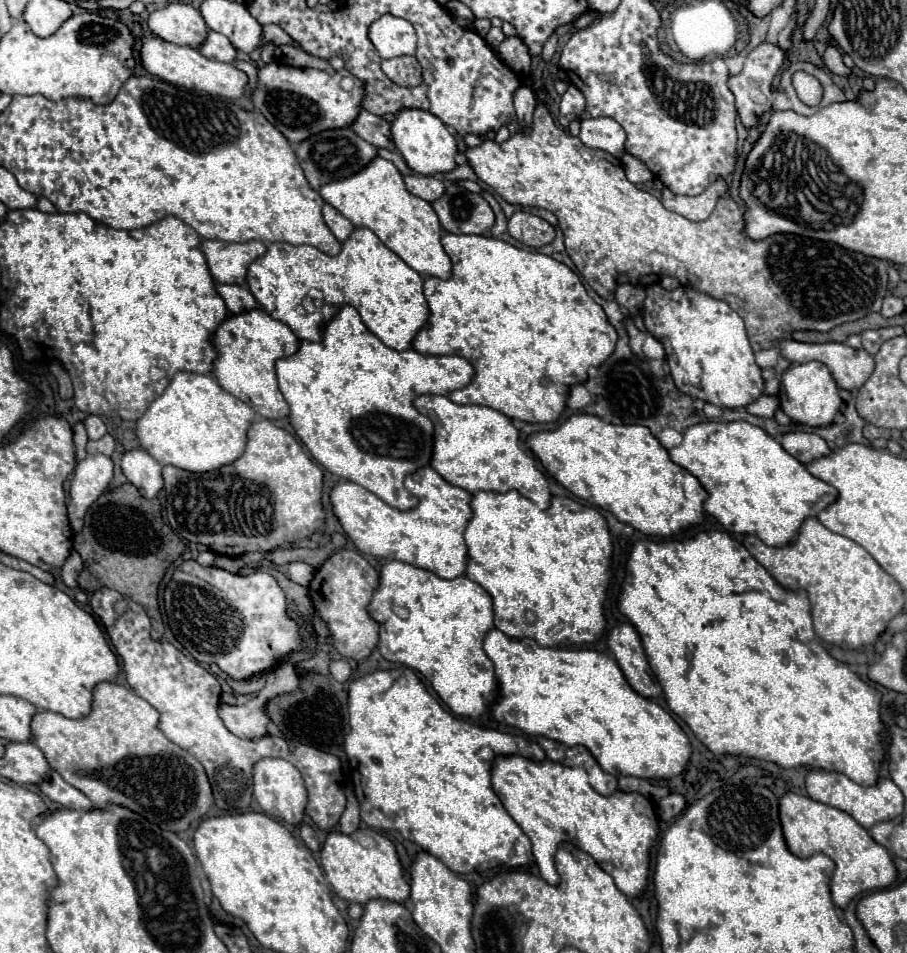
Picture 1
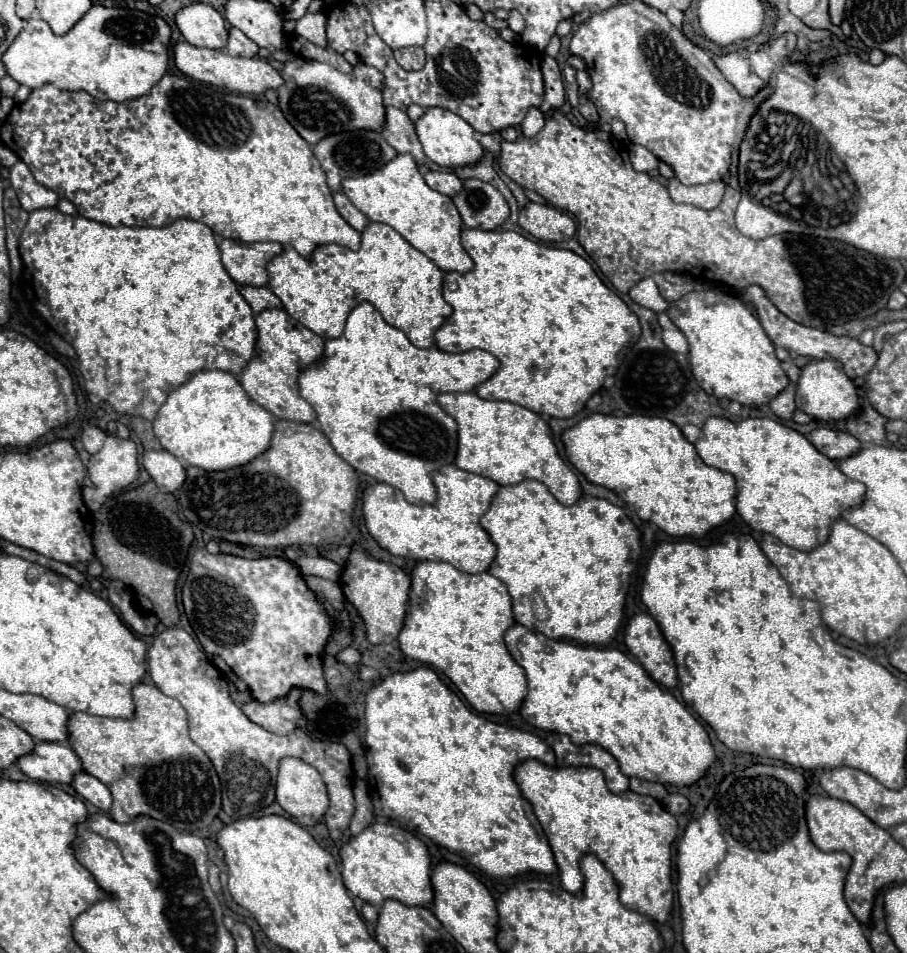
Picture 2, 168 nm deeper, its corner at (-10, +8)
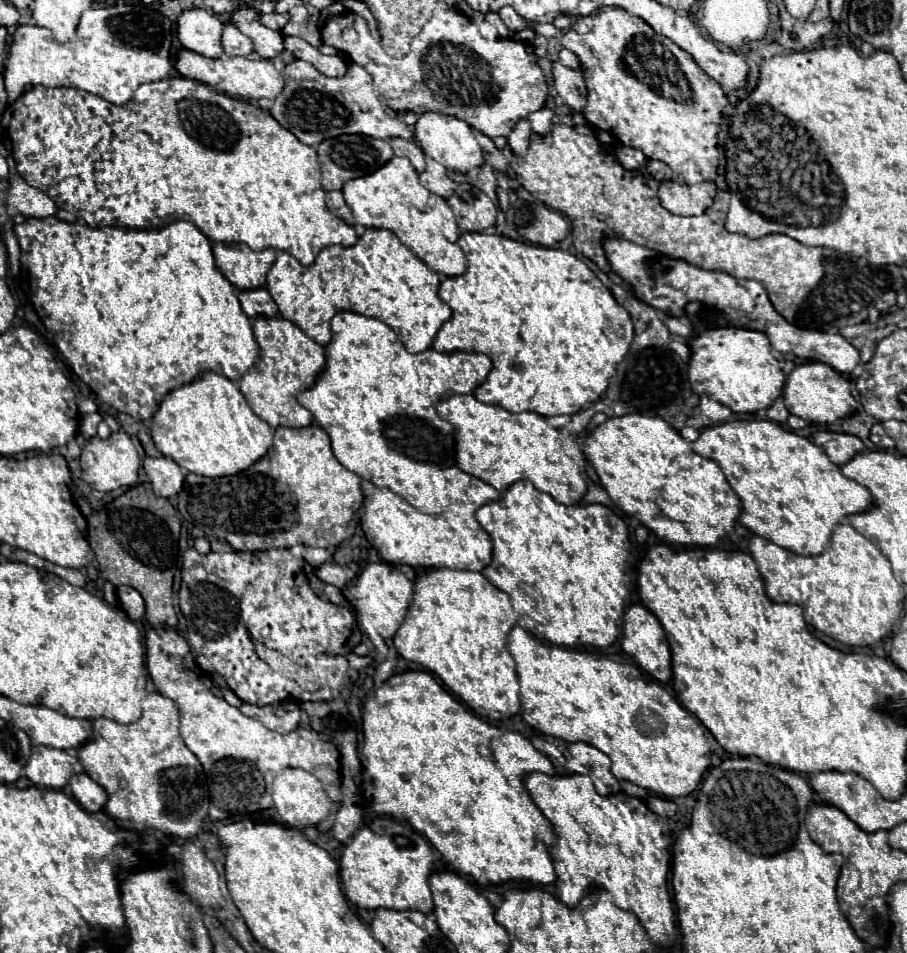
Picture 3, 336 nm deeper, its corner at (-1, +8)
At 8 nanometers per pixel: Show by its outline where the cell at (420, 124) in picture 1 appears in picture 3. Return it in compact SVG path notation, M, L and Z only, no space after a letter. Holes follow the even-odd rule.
M436 112L422 114L416 124L416 142L426 152L426 156L430 156L440 166L444 166L452 172L464 174L474 168L480 168L484 164L484 150L478 144L478 134L464 120L458 120L452 116L444 116L444 114L436 114Z

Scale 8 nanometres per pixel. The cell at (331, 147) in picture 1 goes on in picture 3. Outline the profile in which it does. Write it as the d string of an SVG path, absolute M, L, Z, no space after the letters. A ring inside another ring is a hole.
M350 136L350 142L344 144L340 140L324 140L318 146L318 156L320 156L320 164L322 164L322 186L326 192L332 190L340 190L344 186L344 182L352 180L352 178L360 178L366 174L376 172L378 168L382 168L390 158L392 158L392 148L388 140L380 140L380 138L372 138L372 136Z

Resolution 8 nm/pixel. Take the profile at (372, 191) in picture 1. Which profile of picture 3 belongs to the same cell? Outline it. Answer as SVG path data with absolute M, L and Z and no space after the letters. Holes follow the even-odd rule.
M392 158L376 172L348 180L342 188L344 200L354 216L354 222L364 228L392 230L430 270L444 276L460 276L468 268L468 260L458 246L458 214L448 202L432 194L420 184L418 172L406 158Z

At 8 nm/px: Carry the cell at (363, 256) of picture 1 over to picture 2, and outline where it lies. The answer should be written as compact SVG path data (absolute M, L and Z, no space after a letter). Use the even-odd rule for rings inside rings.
M371 222L361 232L361 248L357 252L339 246L339 244L323 244L319 246L311 258L303 258L297 250L285 248L283 254L275 256L269 266L269 288L281 298L283 308L289 316L297 318L305 328L313 330L323 338L339 338L343 334L345 320L349 312L361 302L371 302L387 324L403 330L407 338L417 348L431 348L435 344L435 332L451 316L453 308L443 300L443 272L417 248L413 248L399 232L381 222Z

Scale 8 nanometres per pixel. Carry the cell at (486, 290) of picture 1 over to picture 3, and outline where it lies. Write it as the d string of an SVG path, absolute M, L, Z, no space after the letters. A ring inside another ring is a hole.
M462 232L460 234L460 248L464 250L464 254L468 256L470 268L466 274L462 276L452 276L452 278L444 278L444 282L440 284L440 298L452 308L452 318L440 328L440 332L434 338L432 348L436 352L482 352L486 354L494 368L498 370L498 380L488 380L486 384L482 384L474 396L480 402L486 404L498 404L502 408L506 408L508 412L536 412L540 416L556 416L556 414L576 414L578 410L582 410L586 404L594 402L608 386L608 380L612 378L616 364L626 356L632 340L634 340L634 326L630 322L630 316L626 312L624 306L620 306L614 296L608 292L608 288L596 278L596 274L574 254L560 250L560 248L544 248L544 246L534 246L534 244L524 244L524 242L516 242L498 234L490 234L490 232Z

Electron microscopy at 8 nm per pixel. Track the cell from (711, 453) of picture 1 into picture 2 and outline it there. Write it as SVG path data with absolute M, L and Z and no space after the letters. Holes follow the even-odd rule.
M709 418L703 426L705 438L695 442L697 454L709 466L725 470L737 480L737 514L757 532L767 532L783 544L797 550L813 550L829 538L831 522L835 522L845 508L855 508L863 502L865 486L847 478L839 466L821 454L803 434L771 420L771 418L745 418L731 422L727 418Z

